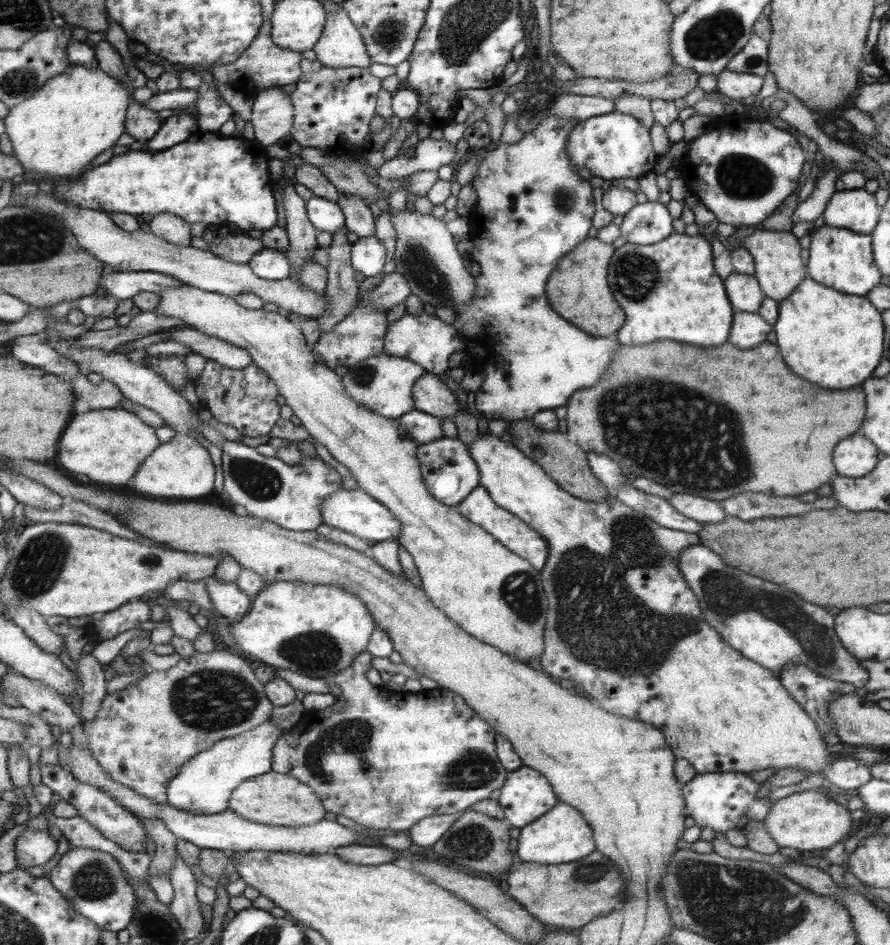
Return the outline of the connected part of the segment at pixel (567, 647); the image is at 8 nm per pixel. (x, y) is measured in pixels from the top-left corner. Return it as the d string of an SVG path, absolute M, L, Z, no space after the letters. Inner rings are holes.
M490 432L478 435L478 437L476 437L476 439L474 439L474 441L472 441L472 443L470 443L470 446L468 447L470 456L474 458L477 467L479 468L480 485L489 490L490 496L495 502L501 505L502 508L505 508L508 512L514 513L514 515L518 516L518 518L526 521L526 524L529 524L530 527L538 531L538 533L540 533L540 535L545 537L546 541L548 541L549 560L545 564L545 567L541 568L540 570L544 593L548 594L548 592L550 592L550 596L547 596L549 602L549 611L548 615L546 615L547 623L544 626L543 652L541 653L541 656L537 658L537 661L534 661L536 662L536 664L540 664L540 666L542 666L542 670L544 670L546 675L551 676L551 678L557 681L563 678L572 680L574 687L582 688L584 692L587 692L590 695L591 700L595 701L595 703L600 705L603 709L606 709L606 711L609 711L614 715L622 716L631 720L646 722L646 724L653 725L655 728L660 729L663 733L665 733L665 739L670 743L670 747L673 748L673 752L677 755L677 758L684 758L688 760L688 762L690 762L690 764L696 769L696 772L700 774L710 772L744 772L746 774L749 774L751 772L759 770L781 771L784 770L784 768L802 768L802 770L806 770L806 772L808 772L808 777L811 774L822 774L822 776L824 776L823 780L825 782L825 785L831 790L837 791L838 789L847 789L852 791L856 790L857 788L864 787L865 784L869 782L873 774L870 774L868 766L864 766L864 764L862 764L860 760L856 760L856 758L852 758L852 756L850 755L842 756L842 758L832 758L832 754L830 754L831 750L828 750L828 743L824 742L824 738L822 738L823 734L821 730L817 728L816 722L812 717L809 716L808 713L805 712L805 710L801 707L801 704L798 704L797 699L789 692L789 690L785 688L785 685L781 683L780 676L776 672L774 672L770 668L765 668L764 665L758 664L756 661L749 660L748 657L744 656L740 652L737 652L737 650L734 649L732 645L728 644L728 642L726 642L724 638L720 636L720 634L718 634L717 630L714 629L713 626L708 624L708 622L705 620L702 606L700 604L700 599L698 598L697 594L689 588L688 581L685 580L684 573L681 572L681 568L679 567L679 560L681 560L682 552L684 552L684 550L686 550L686 548L688 547L701 544L700 537L696 533L682 532L680 530L664 528L664 526L660 526L657 521L652 520L652 518L648 516L644 516L644 514L642 514L642 512L638 512L637 509L630 508L629 505L624 504L624 502L618 500L615 496L608 498L608 500L602 500L602 502L590 502L582 500L581 497L576 497L573 495L573 493L566 492L566 490L563 489L561 485L559 485L557 481L555 481L553 477L551 477L549 473L547 473L545 469L542 468L541 464L538 464L537 461L535 461L533 458L526 456L525 453L523 453L521 449L517 447L517 445L513 445L510 440L504 441L496 435L492 435L492 433ZM604 604L606 604L606 606L610 608L610 616L612 616L614 620L604 620L604 608L606 608Z

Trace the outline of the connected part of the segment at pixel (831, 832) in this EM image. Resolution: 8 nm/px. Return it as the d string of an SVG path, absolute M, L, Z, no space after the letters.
M810 789L796 792L774 801L770 807L769 818L764 819L764 826L774 842L784 851L802 852L804 850L822 852L846 838L852 830L852 818L848 807L836 804L826 792Z

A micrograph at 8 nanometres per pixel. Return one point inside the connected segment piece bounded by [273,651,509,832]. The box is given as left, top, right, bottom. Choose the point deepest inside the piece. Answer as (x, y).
(386, 759)

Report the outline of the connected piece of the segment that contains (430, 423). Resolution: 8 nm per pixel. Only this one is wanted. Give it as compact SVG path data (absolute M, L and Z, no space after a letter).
M414 408L414 410L407 412L398 419L406 428L406 432L410 432L410 436L420 445L444 437L442 424L438 417Z

